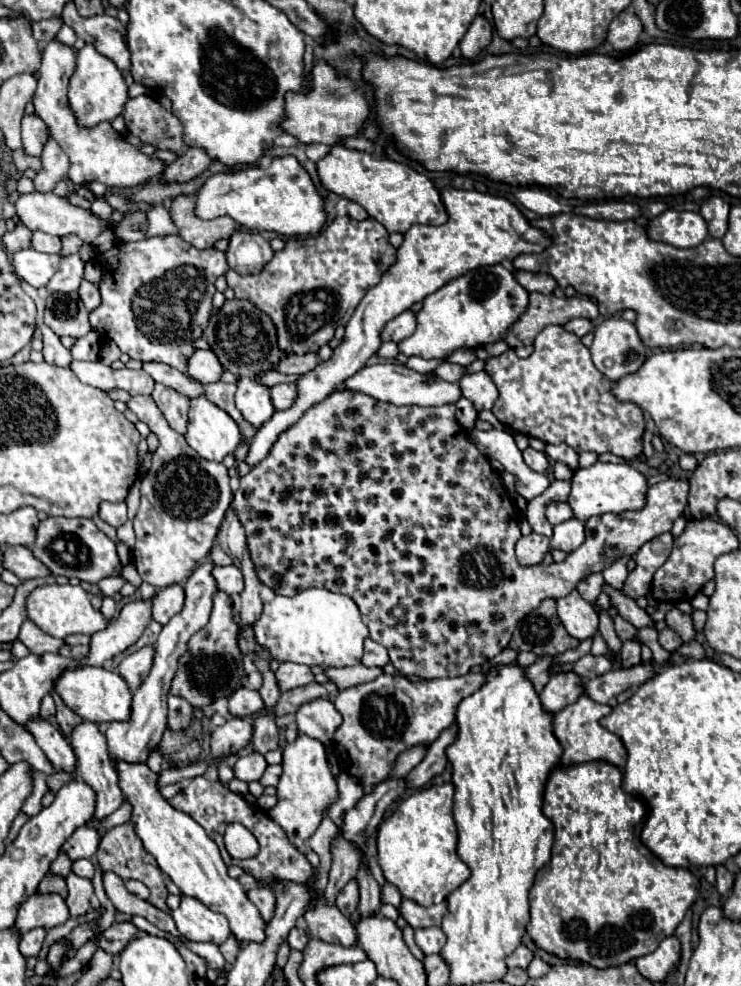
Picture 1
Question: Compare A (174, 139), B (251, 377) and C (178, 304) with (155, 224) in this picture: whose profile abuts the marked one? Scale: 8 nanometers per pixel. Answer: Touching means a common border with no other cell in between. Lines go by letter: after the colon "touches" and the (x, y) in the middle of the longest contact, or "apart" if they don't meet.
A: apart
B: apart
C: touches (161, 235)

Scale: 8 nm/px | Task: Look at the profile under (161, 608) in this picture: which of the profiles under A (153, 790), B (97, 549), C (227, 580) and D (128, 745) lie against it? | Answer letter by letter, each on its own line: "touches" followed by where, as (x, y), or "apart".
A: apart
B: apart
C: apart
D: touches (180, 610)

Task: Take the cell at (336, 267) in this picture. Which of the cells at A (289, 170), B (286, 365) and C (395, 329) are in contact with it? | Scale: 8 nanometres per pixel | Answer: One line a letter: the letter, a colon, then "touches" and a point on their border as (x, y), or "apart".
A: touches (306, 235)
B: touches (301, 353)
C: apart

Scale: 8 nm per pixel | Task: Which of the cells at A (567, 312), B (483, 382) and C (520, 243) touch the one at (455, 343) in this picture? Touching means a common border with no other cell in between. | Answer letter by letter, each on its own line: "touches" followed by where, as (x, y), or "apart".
A: touches (519, 317)
B: apart
C: touches (458, 277)

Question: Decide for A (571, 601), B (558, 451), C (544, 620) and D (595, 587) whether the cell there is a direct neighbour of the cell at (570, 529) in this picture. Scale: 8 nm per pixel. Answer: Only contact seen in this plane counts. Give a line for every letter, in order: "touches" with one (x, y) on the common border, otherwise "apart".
A: apart
B: apart
C: apart
D: apart

